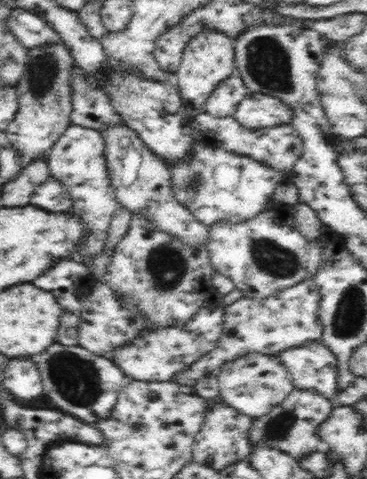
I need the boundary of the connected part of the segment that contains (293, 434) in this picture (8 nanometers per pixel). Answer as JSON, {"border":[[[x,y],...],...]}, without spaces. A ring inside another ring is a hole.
{"border":[[[295,388],[282,404],[274,406],[268,414],[253,420],[248,441],[252,447],[263,444],[268,448],[281,450],[298,461],[310,452],[318,452],[316,446],[319,440],[317,440],[316,430],[333,410],[332,402],[320,393]]]}

